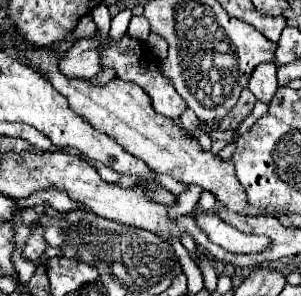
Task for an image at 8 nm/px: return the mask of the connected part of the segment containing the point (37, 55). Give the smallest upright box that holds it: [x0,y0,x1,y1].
[22,48,262,214]

